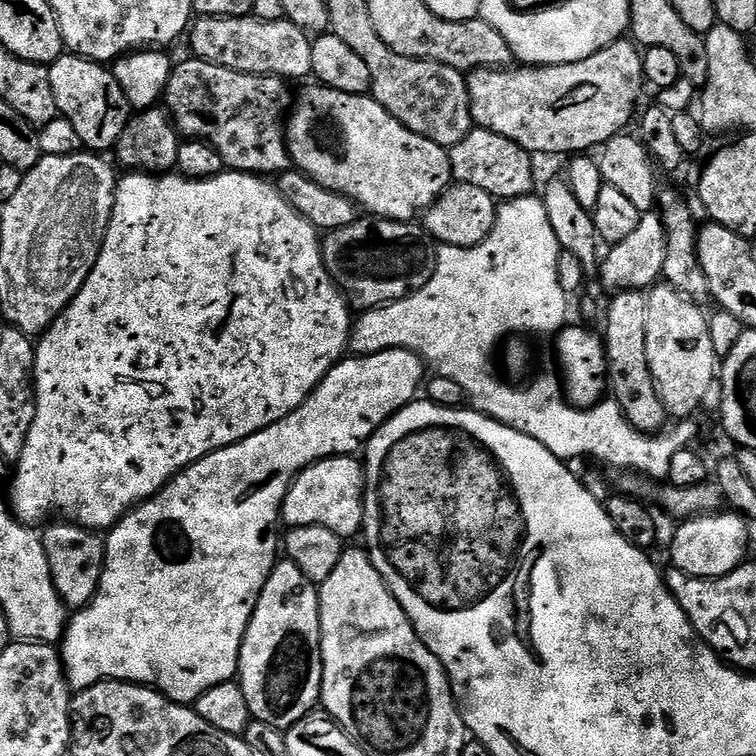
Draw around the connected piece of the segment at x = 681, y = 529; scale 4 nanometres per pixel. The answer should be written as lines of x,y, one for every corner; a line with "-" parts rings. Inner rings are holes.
721,510
706,516
694,516
677,527
670,549
671,567
682,570
687,576
722,578
745,563
748,552
749,521
735,510

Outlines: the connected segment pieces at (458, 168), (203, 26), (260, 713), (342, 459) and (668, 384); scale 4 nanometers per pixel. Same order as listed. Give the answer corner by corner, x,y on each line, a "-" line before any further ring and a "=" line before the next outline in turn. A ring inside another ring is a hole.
473,127
472,132
462,138
462,142
448,149
448,157
455,183
478,186
478,190
486,190
486,194
496,197
500,202
533,195
535,188
532,187
536,184
533,157
522,146
510,142
510,138
502,138
502,134
=
201,16
191,25
186,40
192,43
191,55
197,60
205,60
214,66
226,66
226,70
238,70
242,74
258,74
259,76
280,76
283,80
309,79
314,66
312,53
313,37
302,31
294,22
279,20
278,22
262,22
257,16
=
287,558
281,559
272,568
272,573
270,578
266,578
266,586
262,586
262,594
258,598
258,606
254,606
254,614
250,618
250,626
246,630
244,635
244,641
242,642
242,650
240,651
240,671
238,673
238,683
242,694
246,694
246,706
250,710
253,720
261,720
262,722
270,722
270,726
281,730
287,730
295,726
297,722
304,716
307,716
309,712
313,711
320,704
320,687
322,686
322,654
320,653
320,593
318,591
317,585
310,582
310,578
306,578
306,574
302,574
302,570
298,570
298,566
294,566
294,562
=
355,455
331,456
302,469
280,507
288,528
326,526
345,538
359,537
364,527
364,465
=
660,282
655,285
647,293
648,298
648,309
646,310
646,358
650,362
650,370
652,371
652,381
656,384
658,394
662,398
664,408
668,412
669,417
672,418
692,418
695,417
695,412
699,410
700,403
708,396
708,391
713,391
714,385
718,380
718,357
715,354
713,339
710,336
710,324
709,317
704,314
700,308
701,305
695,300
690,300
688,297
683,296
678,290
674,290
670,285

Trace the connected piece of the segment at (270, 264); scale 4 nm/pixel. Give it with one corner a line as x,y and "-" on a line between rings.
225,170
221,176
215,176
209,180
188,180
179,174
149,174
147,172
133,172
125,175
125,177
125,180
123,177
116,185
116,197
114,198
114,210
110,218
110,226
106,230
104,245
98,254
98,262
94,266
94,270
90,270
82,290
78,290
78,294
68,303
64,313
48,327
47,332
39,337
36,344
36,413
34,414
34,426
30,426
26,446
22,450
18,461
20,473
16,477
14,477
15,475
11,477
11,480
13,479
12,496
10,495
10,507
13,516
29,526
39,525
39,520
45,519
44,521
47,521
49,518
59,518
61,521
81,524
82,527
93,530
112,529
133,508
137,508
139,504
143,504
151,496
157,496
185,468
196,464
219,448
237,444
254,434
258,434
266,426
270,426
274,422
286,418
294,410
298,410
298,406
302,406
302,402
306,402
306,398
310,398
310,394
320,385
322,378
328,376
329,370
345,359
350,348
354,312
344,293
336,287
326,270
322,240
318,235
318,230
310,221
302,218
288,205
286,198
276,189
276,185
271,179
262,176
251,176
248,172
233,172
231,170

